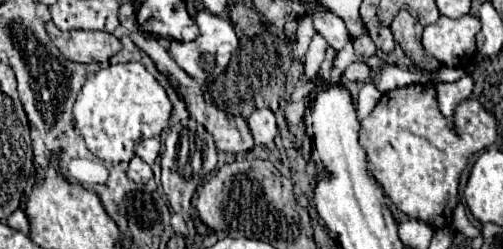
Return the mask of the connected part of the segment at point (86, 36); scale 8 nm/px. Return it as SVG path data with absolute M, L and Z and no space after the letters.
M53 22L45 24L49 38L59 48L59 52L73 62L107 62L121 50L121 42L107 32L87 32L87 30L73 30L63 32Z

